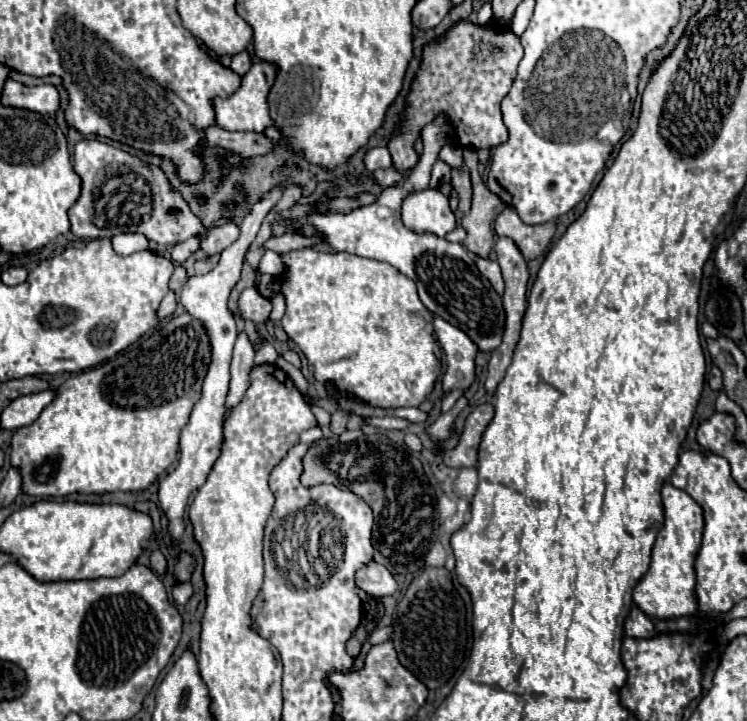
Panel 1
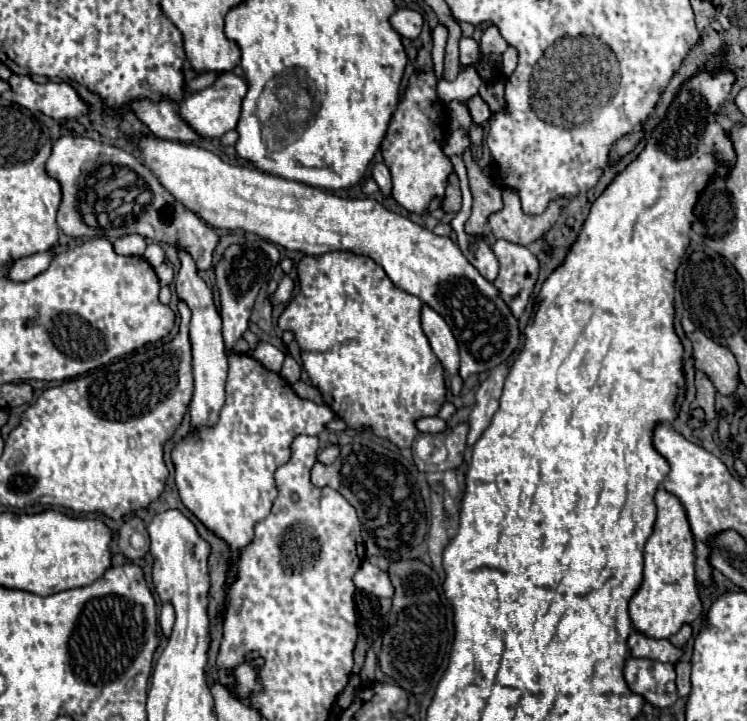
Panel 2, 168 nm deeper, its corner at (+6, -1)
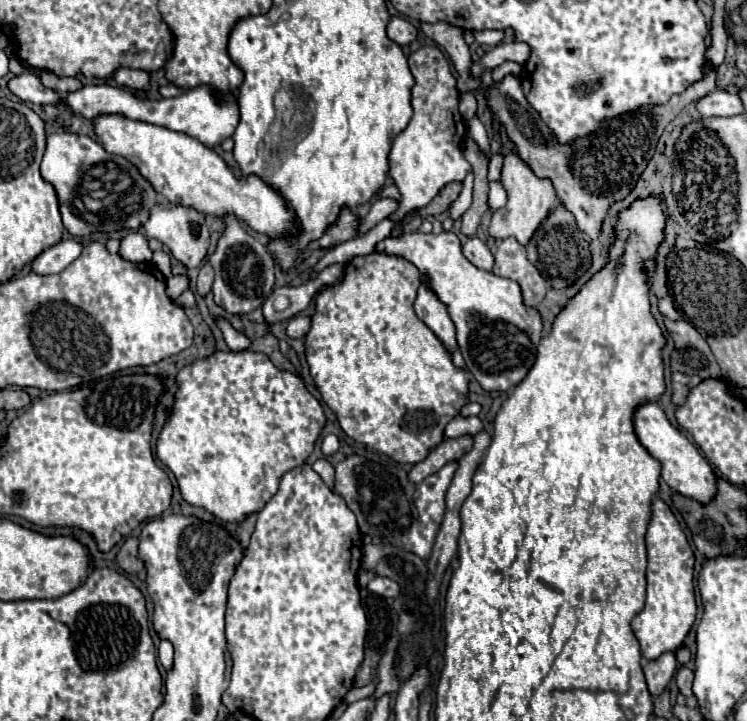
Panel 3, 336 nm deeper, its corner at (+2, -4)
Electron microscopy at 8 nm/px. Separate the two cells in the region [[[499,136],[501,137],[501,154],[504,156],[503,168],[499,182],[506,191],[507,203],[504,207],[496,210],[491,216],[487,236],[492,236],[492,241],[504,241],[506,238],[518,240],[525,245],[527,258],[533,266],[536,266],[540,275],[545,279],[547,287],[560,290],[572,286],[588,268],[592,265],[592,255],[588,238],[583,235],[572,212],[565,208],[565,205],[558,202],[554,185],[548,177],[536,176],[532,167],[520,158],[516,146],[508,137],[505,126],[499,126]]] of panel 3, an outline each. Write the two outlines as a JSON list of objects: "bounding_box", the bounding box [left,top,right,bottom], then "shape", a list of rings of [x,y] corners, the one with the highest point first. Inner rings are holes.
[{"bounding_box":[487,126,558,245],"shape":[[[499,126],[501,137],[501,154],[504,156],[503,168],[499,182],[506,191],[507,203],[504,207],[496,210],[491,216],[487,236],[492,236],[492,241],[504,241],[506,238],[518,240],[525,245],[532,239],[532,235],[538,229],[544,217],[552,212],[552,208],[558,203],[554,185],[548,177],[536,176],[532,167],[520,158],[516,146],[508,137],[505,126]]]},{"bounding_box":[525,202,592,290],"shape":[[[559,202],[552,208],[552,212],[544,217],[543,222],[525,247],[529,262],[539,270],[549,289],[560,290],[572,286],[592,265],[588,238],[578,228],[574,214]]]}]

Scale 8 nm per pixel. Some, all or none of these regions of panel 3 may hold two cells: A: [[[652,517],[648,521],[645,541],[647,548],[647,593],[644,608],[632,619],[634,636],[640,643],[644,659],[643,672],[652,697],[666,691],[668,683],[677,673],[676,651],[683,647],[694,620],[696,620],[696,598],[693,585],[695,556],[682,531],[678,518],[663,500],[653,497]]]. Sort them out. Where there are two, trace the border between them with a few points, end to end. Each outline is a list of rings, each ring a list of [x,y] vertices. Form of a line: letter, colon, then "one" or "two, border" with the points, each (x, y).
A: two, border (674, 653), (672, 651), (665, 651), (656, 659), (644, 661)

